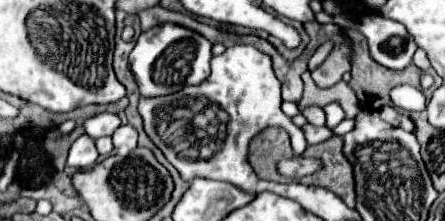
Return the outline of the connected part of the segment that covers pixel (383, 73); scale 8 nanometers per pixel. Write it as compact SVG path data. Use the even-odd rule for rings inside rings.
M342 29L344 35L352 37L352 55L350 55L350 61L352 61L352 81L350 81L350 87L356 91L358 99L360 99L360 105L362 107L368 107L368 109L379 110L383 106L389 104L390 89L396 87L396 85L402 85L402 83L408 83L412 87L420 87L420 75L422 71L416 67L416 65L408 65L406 69L402 71L392 71L392 69L386 69L382 67L380 63L376 63L370 53L368 53L368 45L366 45L366 37L362 33L358 33L356 29Z

